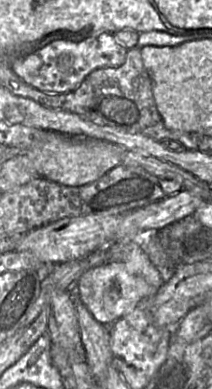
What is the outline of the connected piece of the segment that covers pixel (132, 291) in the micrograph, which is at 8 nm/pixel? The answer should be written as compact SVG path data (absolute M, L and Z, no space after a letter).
M117 262L86 271L76 284L75 292L99 323L112 325L132 312L141 300L155 295L156 289L143 278L130 274L124 264Z

